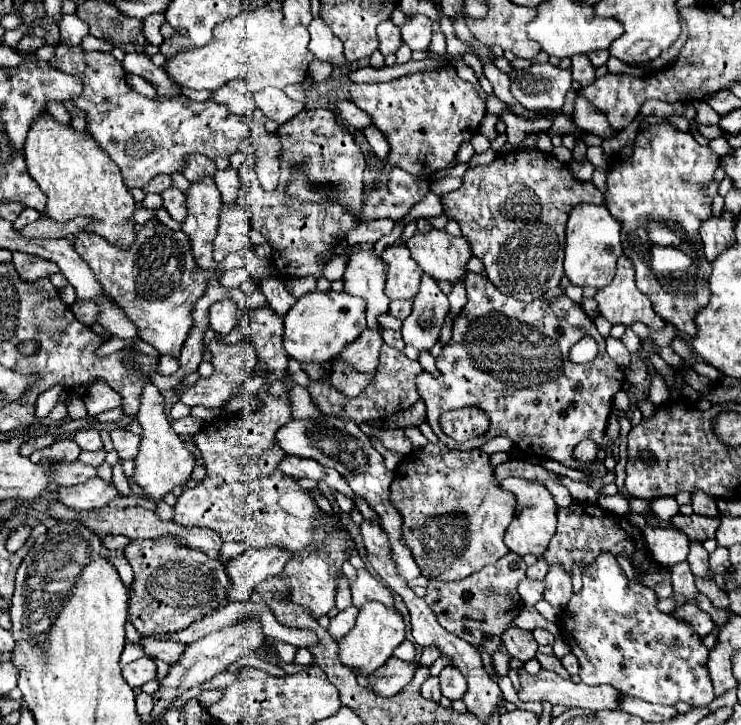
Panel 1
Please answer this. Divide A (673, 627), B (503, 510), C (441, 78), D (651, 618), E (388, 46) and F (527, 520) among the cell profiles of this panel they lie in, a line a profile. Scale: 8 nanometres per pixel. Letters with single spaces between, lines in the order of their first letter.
A D
B
C
E
F

